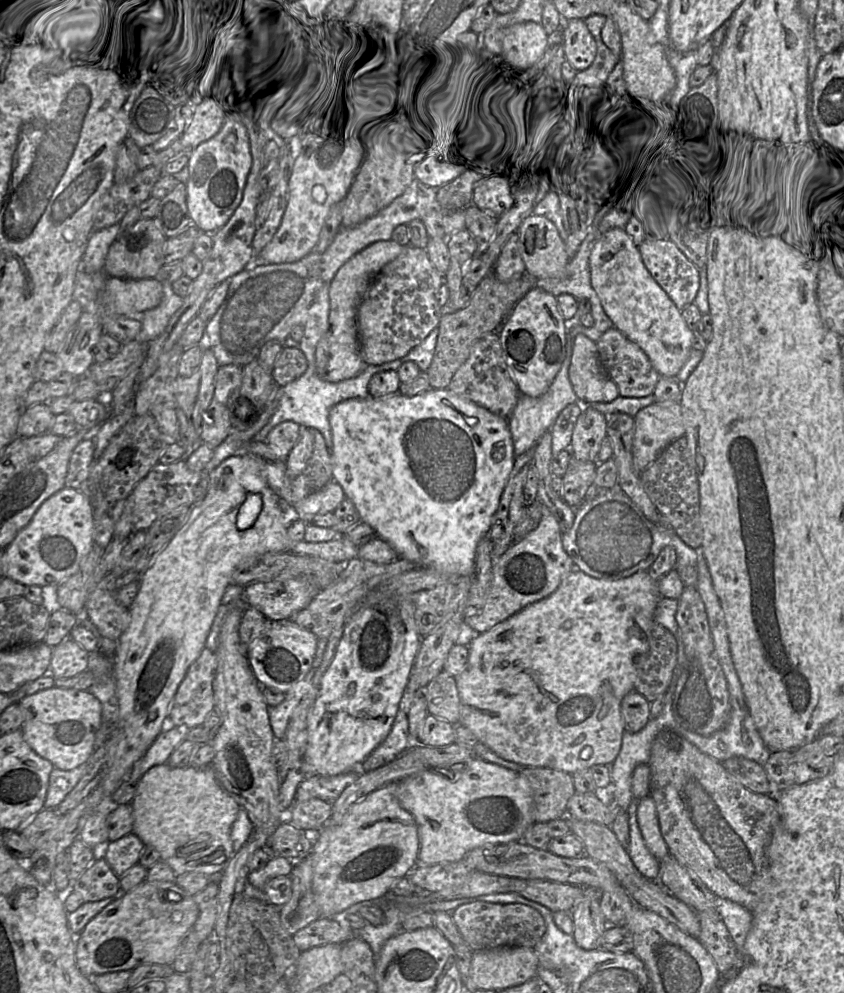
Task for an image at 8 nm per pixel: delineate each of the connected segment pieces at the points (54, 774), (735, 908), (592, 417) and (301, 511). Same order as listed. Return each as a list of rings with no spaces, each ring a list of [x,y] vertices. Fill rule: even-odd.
[[[83,763],[71,770],[61,770],[54,767],[49,776],[45,808],[54,809],[77,785],[87,772],[87,764]]]
[[[714,894],[716,900],[716,910],[723,919],[732,940],[743,956],[746,936],[752,925],[752,914],[742,905],[718,897]]]
[[[583,405],[571,442],[571,454],[581,461],[597,461],[601,442],[607,435],[608,415]]]
[[[332,480],[319,491],[295,503],[293,514],[306,523],[312,523],[315,515],[334,511],[345,497],[342,487]]]

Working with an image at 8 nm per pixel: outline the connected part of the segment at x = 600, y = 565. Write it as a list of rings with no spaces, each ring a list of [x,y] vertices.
[[[593,489],[576,510],[572,527],[562,534],[565,551],[575,568],[589,576],[617,580],[639,571],[648,571],[663,548],[673,547],[677,564],[697,566],[698,550],[693,549],[671,529],[655,524],[621,489]]]

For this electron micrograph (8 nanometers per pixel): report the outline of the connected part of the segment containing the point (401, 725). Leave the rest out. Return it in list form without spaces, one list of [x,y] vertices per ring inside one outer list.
[[[400,708],[387,737],[359,765],[360,772],[368,772],[390,763],[408,749],[408,715]]]

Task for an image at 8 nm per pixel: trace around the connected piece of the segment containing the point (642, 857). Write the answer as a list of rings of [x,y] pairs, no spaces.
[[[633,800],[627,808],[629,816],[630,839],[628,853],[639,872],[650,880],[659,878],[660,863],[648,849],[638,823],[638,807],[640,800]]]

